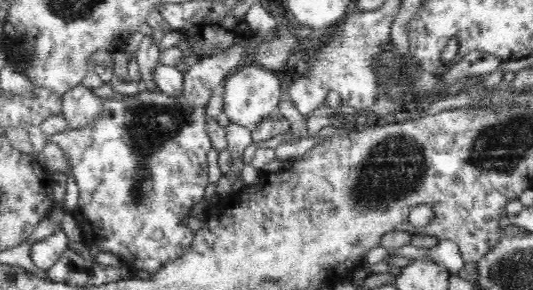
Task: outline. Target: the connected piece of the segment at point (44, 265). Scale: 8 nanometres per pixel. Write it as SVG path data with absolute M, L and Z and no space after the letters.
M63 230L39 240L31 246L31 259L40 272L48 273L68 250L68 238Z

